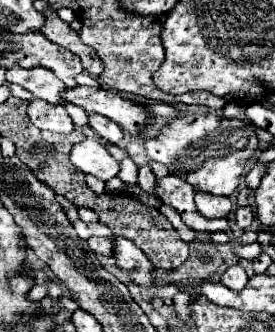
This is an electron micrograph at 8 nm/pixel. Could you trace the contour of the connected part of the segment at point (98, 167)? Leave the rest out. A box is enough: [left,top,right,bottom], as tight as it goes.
[71,138,119,180]

